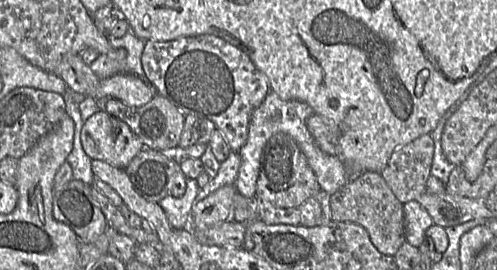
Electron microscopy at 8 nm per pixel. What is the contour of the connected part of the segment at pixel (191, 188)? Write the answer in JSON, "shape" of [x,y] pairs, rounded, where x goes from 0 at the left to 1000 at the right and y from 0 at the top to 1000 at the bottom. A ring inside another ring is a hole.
{"shape":[[[376,659],[374,704],[368,726],[348,730],[336,722],[318,748],[348,848],[366,852],[382,841],[386,770],[402,700],[394,663]]]}

